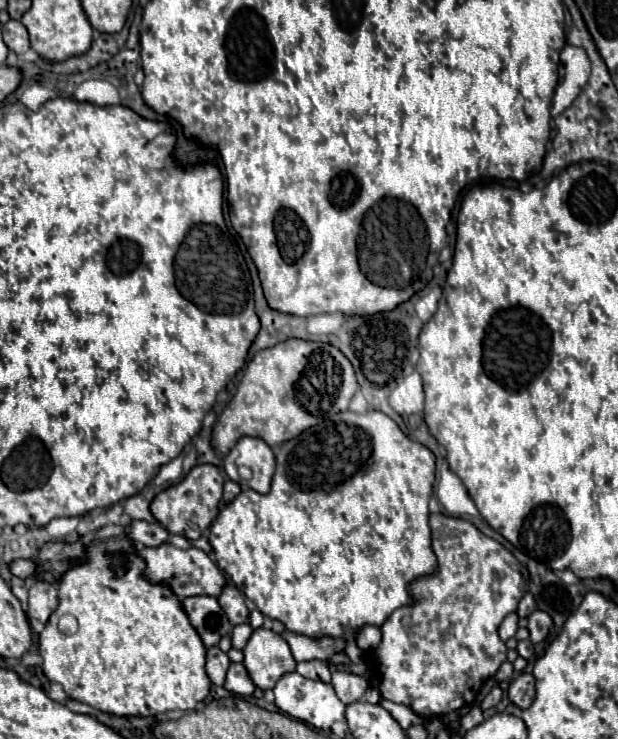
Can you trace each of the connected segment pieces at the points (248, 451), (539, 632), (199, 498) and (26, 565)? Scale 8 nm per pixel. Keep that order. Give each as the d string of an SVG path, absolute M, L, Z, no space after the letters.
M243 436L227 452L227 456L223 460L225 474L235 482L241 482L239 472L237 472L239 466L247 466L253 472L253 478L247 480L245 486L253 488L259 494L269 492L271 480L275 474L275 456L273 456L273 450L269 448L269 444L265 444L265 440L253 438L253 436Z
M535 610L531 616L529 616L529 632L531 632L531 642L533 644L539 644L543 642L547 636L549 636L549 630L553 626L553 620L547 612L541 612L541 610Z
M213 464L193 466L191 472L181 482L167 486L165 490L161 490L155 496L155 500L151 504L151 512L157 518L157 522L161 522L169 532L181 534L189 540L197 540L201 534L207 532L207 528L211 526L211 522L215 520L215 516L219 512L223 482L225 482L225 478L217 466L213 466Z
M15 560L13 564L9 564L9 568L21 580L29 580L37 576L37 564L33 564L33 560Z

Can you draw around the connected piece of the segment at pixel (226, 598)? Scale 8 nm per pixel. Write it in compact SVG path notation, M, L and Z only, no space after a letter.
M231 584L225 586L223 594L219 596L219 604L225 610L231 626L249 622L249 610L247 610L247 604L245 604L245 594L239 592L235 586L231 586Z

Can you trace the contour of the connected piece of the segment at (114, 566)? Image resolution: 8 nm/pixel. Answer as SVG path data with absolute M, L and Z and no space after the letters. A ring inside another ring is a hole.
M123 530L119 536L111 536L111 538L93 538L85 544L85 556L83 560L77 560L77 564L73 564L73 568L69 568L69 572L65 572L65 576L61 576L61 580L57 582L59 586L59 608L51 614L51 618L47 620L43 632L39 634L39 654L43 658L43 672L51 682L59 682L65 690L65 694L77 702L83 702L91 708L97 708L101 712L109 712L115 716L155 716L155 714L163 714L169 710L195 710L195 706L207 698L209 688L211 688L211 680L205 672L205 656L207 656L207 646L203 644L203 640L197 636L197 630L193 628L189 616L185 616L185 608L181 608L181 600L179 596L173 594L173 590L169 588L169 584L153 584L145 578L145 560L139 554L139 546L129 538L129 532ZM63 614L73 614L79 622L79 630L75 634L63 634L57 628L57 622Z

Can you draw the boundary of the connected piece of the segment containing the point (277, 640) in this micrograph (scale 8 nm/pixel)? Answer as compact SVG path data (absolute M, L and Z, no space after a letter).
M255 630L243 652L243 664L247 666L251 680L263 690L271 690L283 674L295 670L295 658L291 656L289 644L273 630Z

